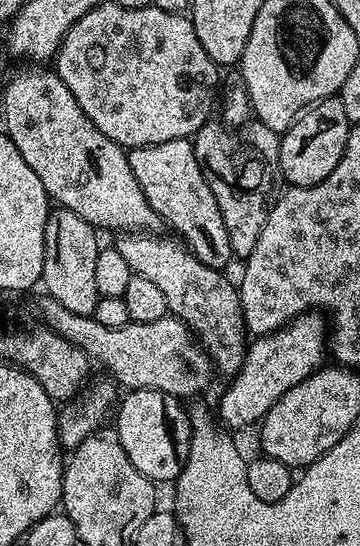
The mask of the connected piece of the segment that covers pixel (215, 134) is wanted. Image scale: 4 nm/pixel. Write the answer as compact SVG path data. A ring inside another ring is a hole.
M210 120L197 129L191 141L203 176L215 196L215 204L219 204L223 224L227 224L233 253L238 259L247 259L255 252L259 232L263 232L269 209L279 194L277 178L279 182L282 177L280 137L256 120L237 129L230 128L224 121Z

